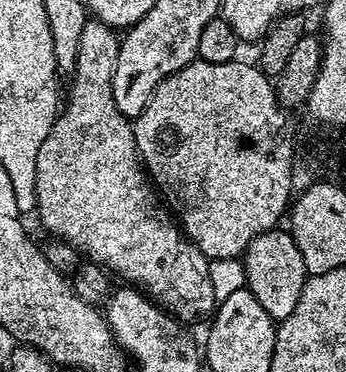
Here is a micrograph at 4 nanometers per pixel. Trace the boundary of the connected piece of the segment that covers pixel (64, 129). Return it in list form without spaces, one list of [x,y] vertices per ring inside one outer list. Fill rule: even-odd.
[[[87,18],[84,25],[84,33],[80,33],[80,53],[77,54],[76,69],[72,76],[74,84],[70,87],[70,96],[67,99],[65,96],[64,106],[59,110],[58,118],[54,120],[48,137],[44,137],[44,145],[40,147],[40,157],[36,157],[38,193],[36,216],[38,215],[39,221],[50,230],[49,234],[53,238],[68,244],[69,247],[73,247],[75,251],[85,256],[89,262],[97,263],[99,267],[109,272],[111,276],[117,277],[119,275],[122,281],[145,292],[163,311],[173,315],[175,319],[183,324],[191,325],[190,323],[196,322],[197,319],[204,318],[203,320],[205,320],[207,317],[213,316],[216,310],[216,300],[212,293],[210,260],[206,258],[204,253],[200,253],[200,249],[192,240],[186,238],[181,226],[172,218],[171,212],[160,202],[159,196],[148,178],[148,172],[143,164],[142,156],[138,154],[138,146],[134,136],[134,124],[127,119],[124,113],[120,113],[120,109],[116,109],[112,81],[114,80],[114,70],[118,60],[119,42],[120,35],[115,28],[108,26],[107,23],[102,23],[99,19]]]

